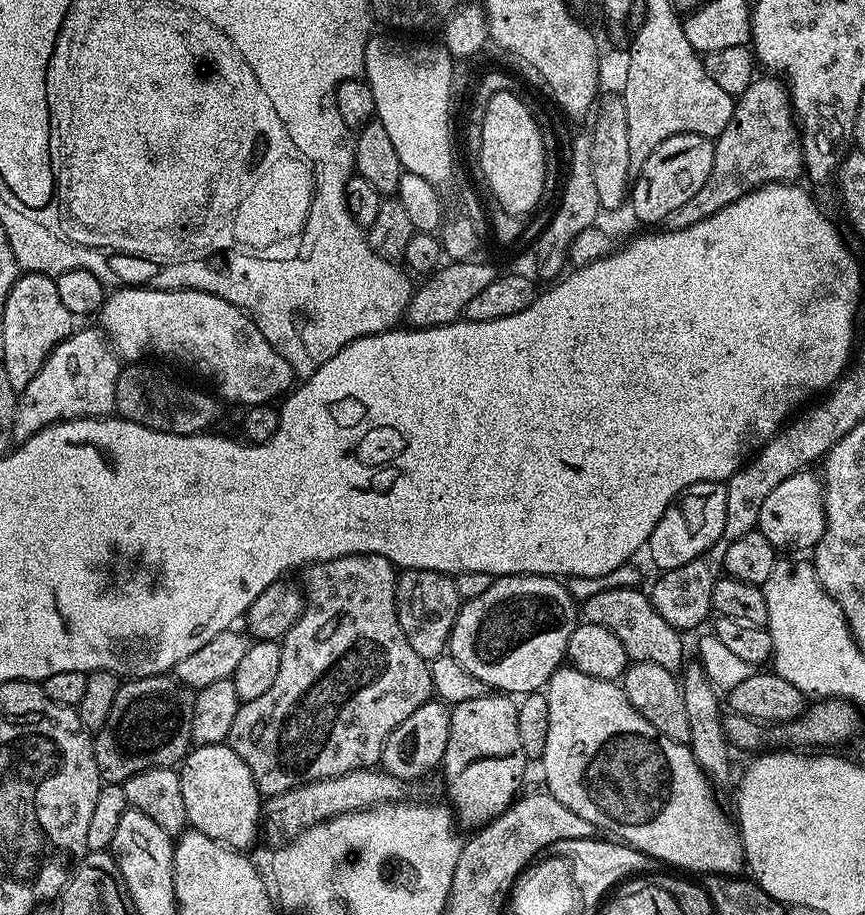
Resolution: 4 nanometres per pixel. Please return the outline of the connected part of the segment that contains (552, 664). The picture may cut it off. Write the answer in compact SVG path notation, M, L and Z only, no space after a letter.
M501 576L493 579L486 594L463 601L450 630L446 649L463 670L478 678L489 689L500 694L527 694L539 692L557 668L565 663L570 634L578 623L578 604L567 587L554 576Z

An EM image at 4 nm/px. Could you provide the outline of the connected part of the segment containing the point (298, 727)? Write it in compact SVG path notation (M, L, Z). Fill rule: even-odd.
M354 554L327 560L325 564L313 564L304 574L305 585L303 584L303 587L306 589L304 612L279 641L278 678L274 678L274 686L270 686L270 690L266 690L266 694L241 703L238 714L234 718L234 726L230 726L230 734L226 741L234 750L234 754L238 754L238 758L242 758L242 762L246 762L246 766L250 766L250 774L254 778L257 788L260 789L261 797L264 798L281 796L283 792L290 791L298 784L338 778L359 768L376 768L380 764L380 755L388 735L399 724L406 722L406 718L410 718L410 714L414 714L414 710L418 710L418 706L422 706L434 696L429 661L421 658L414 651L414 646L410 646L410 642L406 642L406 634L402 634L402 630L398 626L398 614L396 613L398 569L395 564L378 554Z

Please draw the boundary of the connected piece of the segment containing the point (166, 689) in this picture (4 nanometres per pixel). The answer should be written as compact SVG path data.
M168 674L141 676L121 683L114 698L114 706L110 706L110 718L106 718L106 726L102 726L94 736L96 765L100 771L101 781L123 784L142 770L176 768L188 755L192 744L192 715L195 701L193 689L185 688L179 680Z

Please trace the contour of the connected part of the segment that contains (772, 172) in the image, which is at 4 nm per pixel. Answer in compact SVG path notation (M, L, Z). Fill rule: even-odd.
M772 74L762 76L753 79L735 101L726 130L715 137L712 145L714 162L702 190L668 216L666 224L669 229L694 226L694 222L702 222L710 218L710 214L718 214L718 210L730 206L730 202L738 202L738 198L763 184L787 184L799 181L799 176L805 175L800 130L794 119L785 81Z

